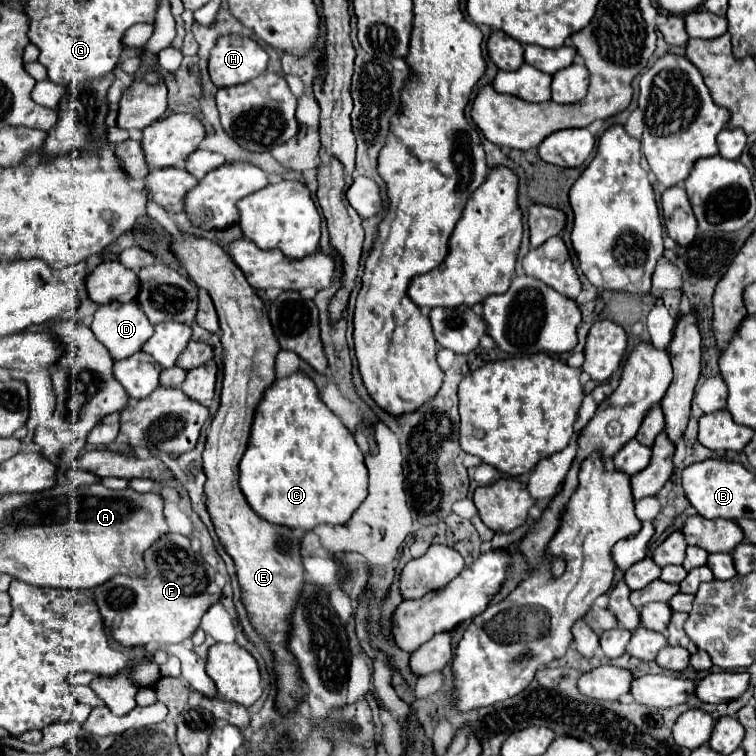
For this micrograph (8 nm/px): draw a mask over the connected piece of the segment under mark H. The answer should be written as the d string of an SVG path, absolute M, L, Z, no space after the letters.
M228 34L222 36L210 52L208 72L216 86L244 84L266 70L268 54L252 38Z

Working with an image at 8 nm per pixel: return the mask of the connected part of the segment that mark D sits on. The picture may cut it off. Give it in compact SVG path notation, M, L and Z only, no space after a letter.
M112 302L100 306L90 324L114 360L124 360L142 350L142 344L154 334L154 326L136 302Z

